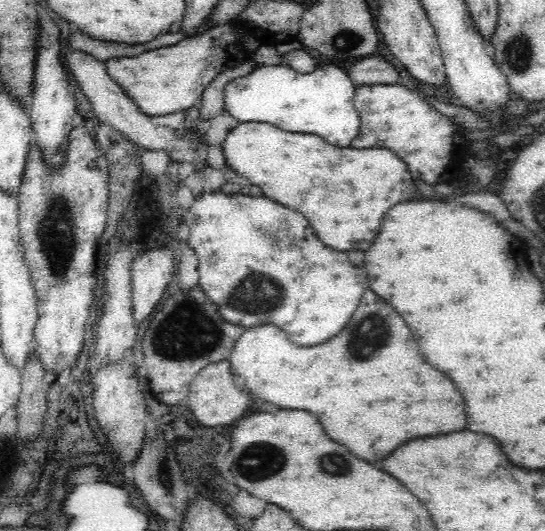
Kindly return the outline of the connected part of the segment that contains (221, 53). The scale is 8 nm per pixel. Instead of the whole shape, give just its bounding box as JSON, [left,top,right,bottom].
[106,21,253,117]

